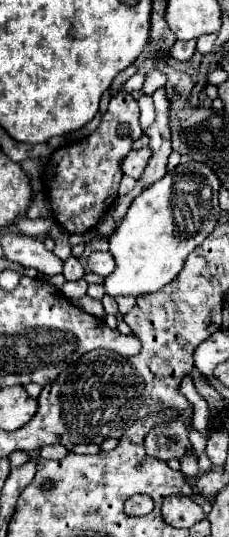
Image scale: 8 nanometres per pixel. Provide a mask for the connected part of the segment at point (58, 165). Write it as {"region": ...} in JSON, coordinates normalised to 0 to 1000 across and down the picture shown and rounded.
{"region":[[[511,173],[485,181],[476,199],[441,222],[441,233],[397,248],[371,270],[284,270],[249,277],[197,315],[188,341],[214,356],[214,374],[249,415],[293,434],[397,430],[459,393],[511,371],[520,337],[537,330],[520,300],[572,281],[581,263],[624,251],[607,229],[607,196],[563,173]]]}

